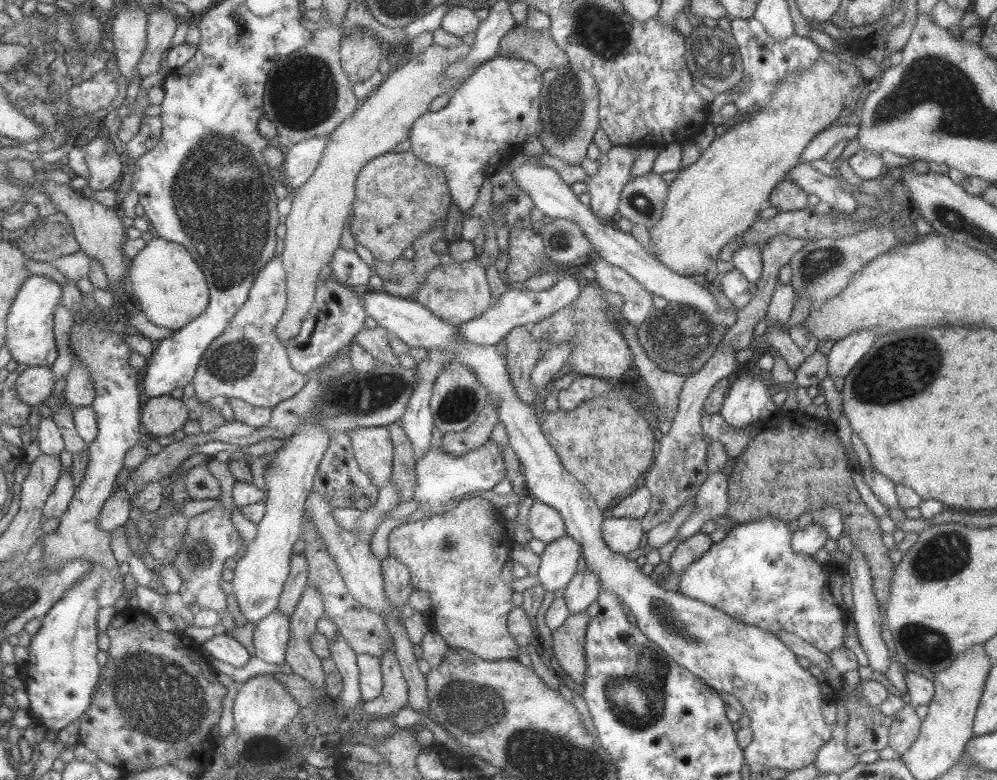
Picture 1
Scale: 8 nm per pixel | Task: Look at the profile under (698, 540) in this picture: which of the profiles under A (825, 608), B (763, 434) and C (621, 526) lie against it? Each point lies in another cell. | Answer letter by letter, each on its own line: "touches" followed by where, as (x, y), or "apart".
A: touches (693, 561)
B: apart
C: apart

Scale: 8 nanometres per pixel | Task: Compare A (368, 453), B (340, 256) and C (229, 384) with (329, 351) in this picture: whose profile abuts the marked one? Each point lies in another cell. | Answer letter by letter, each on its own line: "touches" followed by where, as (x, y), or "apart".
A: apart
B: touches (340, 282)
C: touches (289, 361)

